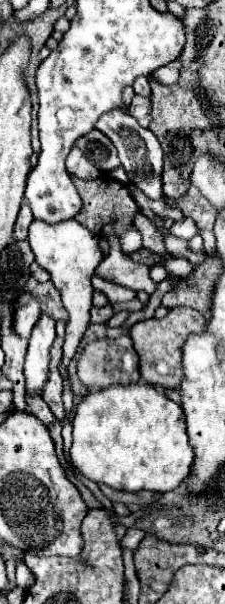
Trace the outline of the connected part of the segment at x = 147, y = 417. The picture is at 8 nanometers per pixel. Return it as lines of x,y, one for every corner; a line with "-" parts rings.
130,382
126,386
114,384
86,394
82,402
76,406
72,422
72,438
74,442
70,456
74,466
80,468
86,478
108,484
110,488
116,490
128,490
128,492
174,490
188,476
190,466
194,462
194,450
188,442
182,408
146,382

